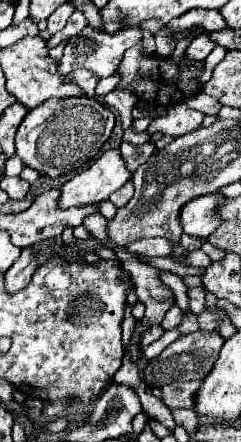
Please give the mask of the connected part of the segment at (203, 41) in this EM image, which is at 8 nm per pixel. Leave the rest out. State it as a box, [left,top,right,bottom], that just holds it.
[185,34,215,62]

